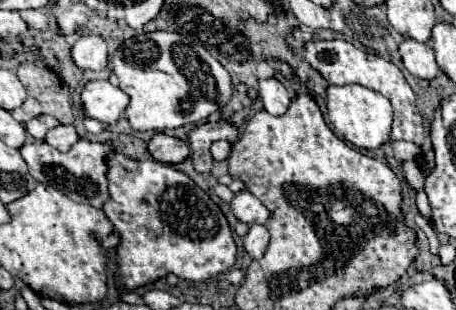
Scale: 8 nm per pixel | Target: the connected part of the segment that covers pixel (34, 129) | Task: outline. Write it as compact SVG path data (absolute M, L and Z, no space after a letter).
M37 116L37 118L29 120L29 122L25 124L25 128L27 128L27 132L29 132L33 138L41 140L41 138L45 138L47 130L51 130L51 128L55 128L55 126L59 126L59 124L61 124L61 122L59 122L57 118L53 118L53 116Z

